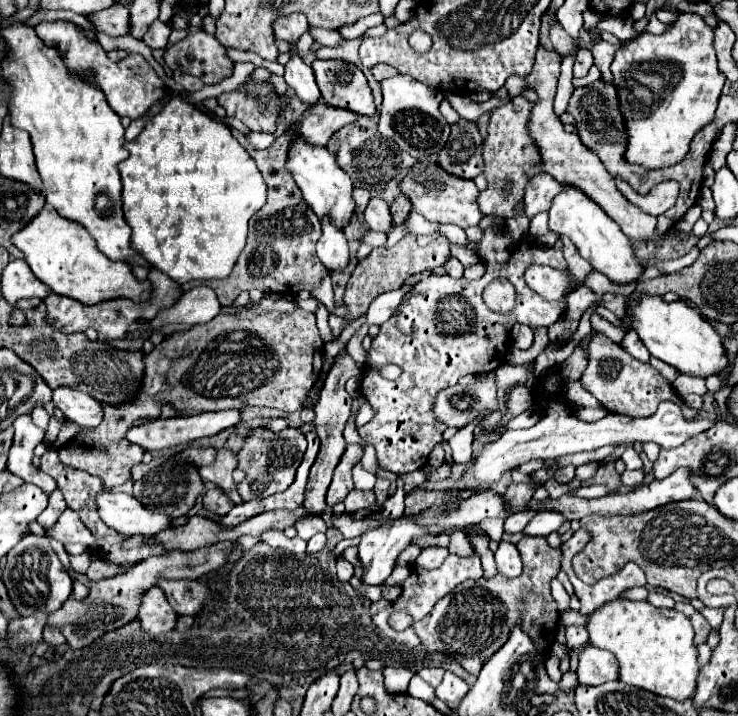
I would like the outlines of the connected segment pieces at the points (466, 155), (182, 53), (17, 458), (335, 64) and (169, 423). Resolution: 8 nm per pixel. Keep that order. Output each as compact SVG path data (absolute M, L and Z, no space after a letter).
M459 120L451 128L447 146L439 152L437 164L457 178L473 180L477 174L483 172L481 142L483 138L479 136L475 122Z
M199 30L165 48L165 64L171 70L181 70L197 76L207 86L215 86L233 74L233 60L221 42Z
M29 414L19 416L13 422L13 428L15 428L15 436L9 448L9 456L7 456L7 470L21 476L25 482L39 486L45 494L51 494L57 488L55 480L47 474L41 474L41 470L35 468L31 462L33 450L43 440L45 434L31 422Z
M313 60L311 64L321 98L335 108L345 108L361 116L375 114L375 102L365 74L345 60Z
M215 410L215 412L199 412L193 416L185 416L185 418L159 418L155 422L143 424L139 428L131 428L125 438L133 444L139 444L145 450L157 452L157 450L171 450L171 452L179 452L183 450L189 442L199 440L199 438L211 438L215 434L219 434L225 428L233 428L241 422L241 410Z

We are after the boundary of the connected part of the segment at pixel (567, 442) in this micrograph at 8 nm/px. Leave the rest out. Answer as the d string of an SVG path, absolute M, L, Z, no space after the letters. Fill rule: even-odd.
M551 402L547 408L547 414L531 428L527 430L505 430L495 442L487 444L483 452L477 456L469 472L463 476L463 488L475 488L475 490L485 490L489 488L491 482L497 482L505 472L509 472L515 466L521 466L533 458L541 460L557 460L565 454L573 452L587 452L587 450L597 450L601 446L619 446L619 444L635 444L635 442L655 442L661 448L677 448L683 444L687 438L695 436L710 429L715 424L705 418L698 420L686 420L681 414L681 408L673 402L661 402L657 412L649 418L627 418L621 414L607 414L603 420L597 422L581 422L569 412L565 412L563 402Z

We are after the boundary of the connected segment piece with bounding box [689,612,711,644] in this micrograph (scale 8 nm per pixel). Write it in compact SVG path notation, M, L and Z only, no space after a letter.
M697 612L697 614L693 614L691 618L691 624L693 624L693 630L695 630L695 644L701 644L701 642L705 642L705 638L707 638L707 634L711 632L711 626L707 624L707 620Z

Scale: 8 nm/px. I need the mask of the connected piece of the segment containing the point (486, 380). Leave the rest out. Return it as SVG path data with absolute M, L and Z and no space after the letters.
M495 372L477 376L477 382L469 386L451 386L447 390L439 392L439 398L435 402L435 416L453 428L463 428L471 424L473 420L485 420L489 414L497 410L497 384L495 384Z

